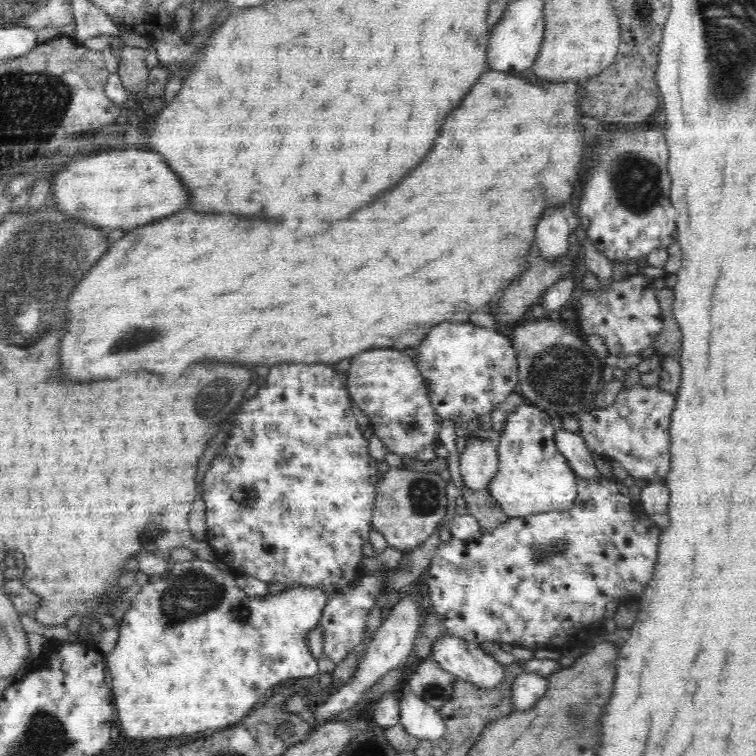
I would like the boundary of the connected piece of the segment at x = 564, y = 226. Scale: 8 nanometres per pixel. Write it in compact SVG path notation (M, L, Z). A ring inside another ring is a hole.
M546 208L538 226L534 242L540 249L540 258L557 259L567 252L571 228L562 208Z

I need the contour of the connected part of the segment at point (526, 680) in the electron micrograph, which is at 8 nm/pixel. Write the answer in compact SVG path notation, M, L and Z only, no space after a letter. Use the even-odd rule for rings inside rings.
M523 672L516 677L512 685L513 712L526 712L534 707L546 693L546 677L533 672Z

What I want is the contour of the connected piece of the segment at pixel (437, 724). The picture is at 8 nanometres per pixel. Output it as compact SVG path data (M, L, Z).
M408 693L400 700L399 724L408 734L419 740L437 740L446 730L439 710L428 706L426 701L413 693Z

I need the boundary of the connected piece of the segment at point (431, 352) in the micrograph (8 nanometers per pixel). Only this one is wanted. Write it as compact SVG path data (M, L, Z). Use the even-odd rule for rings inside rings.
M446 321L434 325L416 348L418 356L413 362L427 384L435 415L440 420L450 418L450 422L456 427L475 422L476 416L490 415L492 410L496 410L496 406L500 406L508 395L514 392L516 384L519 383L516 349L507 332L490 331L469 321Z

